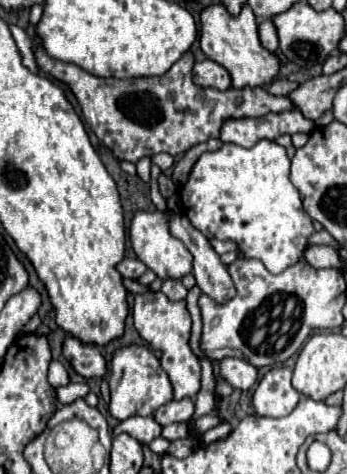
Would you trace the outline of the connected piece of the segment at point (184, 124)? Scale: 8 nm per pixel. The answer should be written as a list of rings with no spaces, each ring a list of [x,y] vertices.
[[[35,39],[37,65],[59,81],[65,81],[75,93],[89,127],[97,139],[109,147],[117,161],[137,163],[141,157],[153,157],[157,153],[181,155],[197,143],[211,137],[219,137],[221,123],[225,119],[239,117],[263,117],[267,113],[281,113],[293,109],[287,97],[275,97],[263,87],[229,87],[225,91],[213,87],[197,87],[191,79],[195,57],[187,51],[165,75],[159,77],[135,77],[135,79],[103,79],[95,77],[73,63],[63,63],[49,57],[41,41]]]

